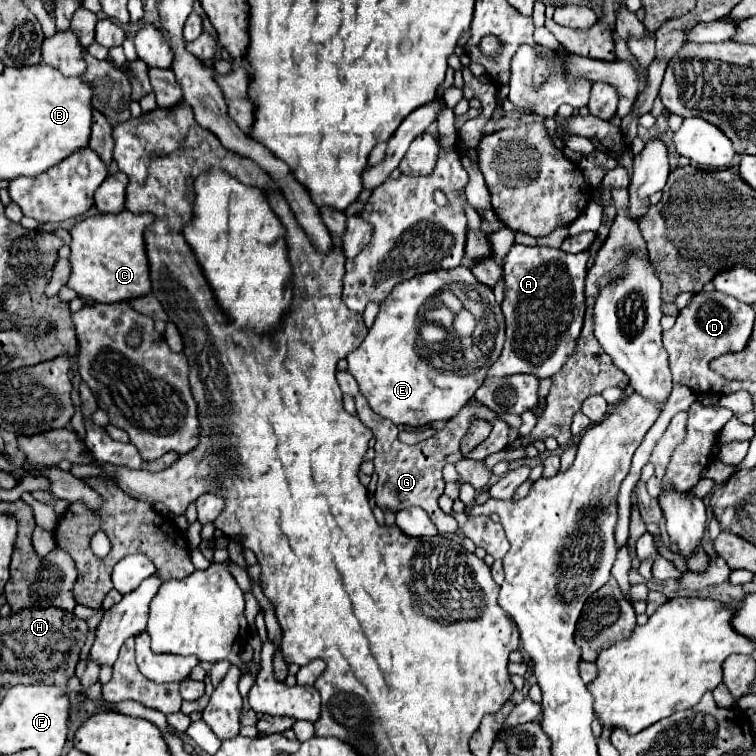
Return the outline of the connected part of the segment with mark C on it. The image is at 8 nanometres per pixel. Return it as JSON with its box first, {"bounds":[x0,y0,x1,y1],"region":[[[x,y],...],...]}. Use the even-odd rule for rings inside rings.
{"bounds":[67,173,153,303],"region":[[[113,173],[95,191],[95,207],[107,215],[85,217],[69,229],[71,235],[71,275],[67,287],[71,287],[79,297],[89,297],[97,303],[119,303],[131,297],[141,297],[151,291],[151,281],[147,277],[147,255],[143,249],[143,229],[153,221],[151,213],[131,213],[125,207],[125,187],[127,175]]]}

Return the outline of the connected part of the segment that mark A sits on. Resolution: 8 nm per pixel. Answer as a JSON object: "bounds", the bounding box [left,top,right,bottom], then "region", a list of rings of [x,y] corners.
{"bounds":[487,243,589,379],"region":[[[513,243],[507,257],[505,257],[505,297],[503,297],[503,315],[507,321],[507,339],[505,347],[501,351],[501,357],[493,363],[487,377],[505,377],[515,373],[533,373],[535,377],[543,379],[553,375],[553,371],[559,371],[567,359],[573,355],[577,339],[581,335],[583,327],[583,315],[585,315],[585,293],[583,293],[583,281],[587,275],[587,259],[589,253],[565,253],[563,249],[553,247],[529,247],[521,243]]]}

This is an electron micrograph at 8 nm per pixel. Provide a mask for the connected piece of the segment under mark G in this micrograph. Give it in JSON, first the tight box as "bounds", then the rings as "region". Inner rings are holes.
{"bounds":[355,395,509,534],"region":[[[359,395],[355,399],[355,405],[357,405],[359,419],[363,421],[363,425],[367,425],[375,433],[375,439],[377,439],[377,443],[375,443],[375,473],[379,475],[377,493],[375,493],[377,505],[381,509],[389,507],[393,511],[401,511],[401,509],[407,509],[411,505],[417,505],[417,507],[425,509],[428,515],[431,515],[431,520],[435,523],[439,534],[448,534],[457,531],[459,525],[457,525],[454,517],[441,513],[441,509],[439,509],[438,499],[443,495],[443,487],[445,487],[441,469],[443,469],[445,463],[455,463],[459,457],[463,457],[459,453],[459,441],[471,429],[473,419],[483,419],[483,421],[491,423],[493,429],[491,429],[489,437],[483,443],[479,443],[469,453],[471,459],[485,459],[491,453],[503,451],[507,447],[509,425],[505,421],[497,419],[495,413],[489,411],[485,405],[467,403],[451,421],[447,421],[445,429],[437,431],[433,437],[429,437],[429,439],[425,439],[425,441],[421,441],[417,445],[407,445],[407,443],[399,441],[399,437],[397,437],[397,425],[391,423],[391,421],[387,421],[385,417],[379,417],[373,409],[369,409],[367,399],[363,395]]]}

